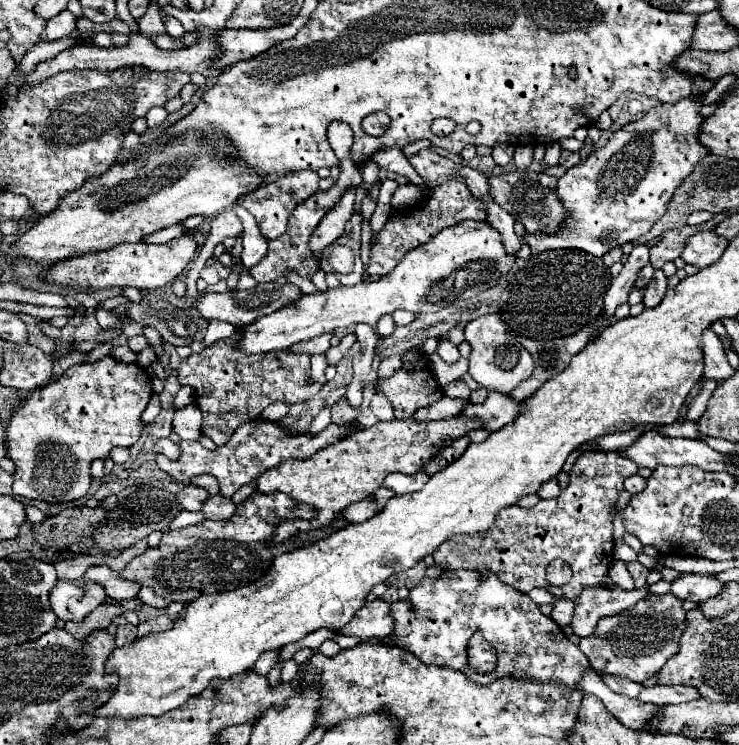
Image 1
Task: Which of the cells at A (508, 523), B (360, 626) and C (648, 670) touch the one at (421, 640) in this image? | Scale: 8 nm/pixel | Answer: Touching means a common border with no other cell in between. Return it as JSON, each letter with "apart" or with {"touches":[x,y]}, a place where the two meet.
{"A":{"touches":[485,573]},"B":{"touches":[393,620]},"C":{"touches":[588,660]}}

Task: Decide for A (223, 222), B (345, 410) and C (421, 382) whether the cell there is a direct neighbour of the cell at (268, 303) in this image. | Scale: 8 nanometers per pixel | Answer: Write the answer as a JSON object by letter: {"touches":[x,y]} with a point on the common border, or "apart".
{"A":"apart","B":"apart","C":"apart"}

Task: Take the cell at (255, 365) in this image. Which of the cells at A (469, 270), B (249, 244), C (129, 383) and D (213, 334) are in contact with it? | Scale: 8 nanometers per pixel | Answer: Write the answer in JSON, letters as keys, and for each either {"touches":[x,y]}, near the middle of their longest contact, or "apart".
{"A":{"touches":[256,353]},"B":"apart","C":"apart","D":{"touches":[222,339]}}

